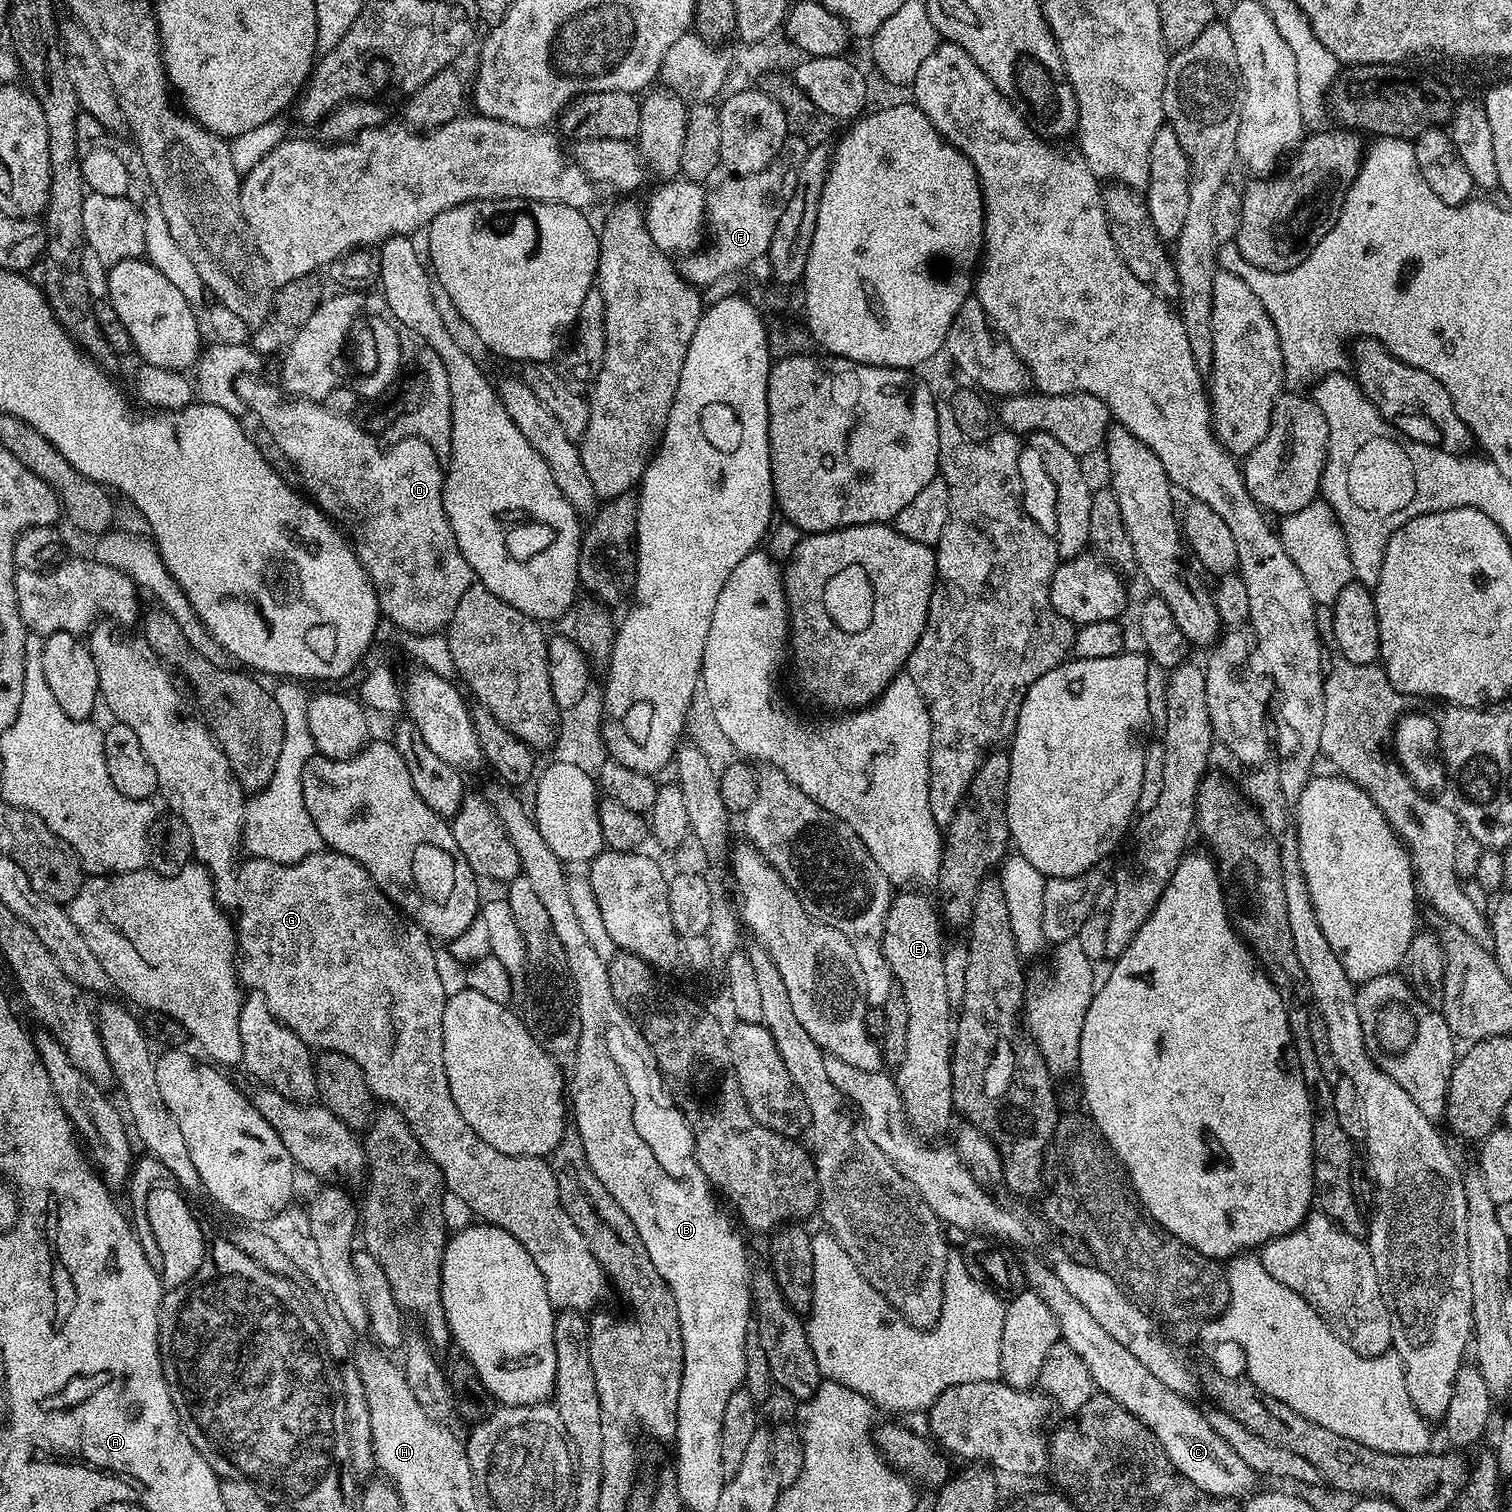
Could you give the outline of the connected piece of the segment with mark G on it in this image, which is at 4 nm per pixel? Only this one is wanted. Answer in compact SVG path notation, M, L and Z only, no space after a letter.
M108 622L97 623L91 629L90 635L92 637L87 637L86 640L89 650L92 651L94 662L98 666L98 686L103 703L108 703L109 710L116 715L113 717L119 723L130 726L130 730L134 730L134 734L138 734L138 742L142 742L142 750L146 750L146 758L150 758L150 766L154 766L154 774L158 774L158 792L161 797L164 795L164 800L168 803L167 811L180 816L182 822L186 822L192 835L192 855L212 875L212 889L216 895L216 903L229 913L234 914L236 947L238 949L238 979L241 985L245 989L263 994L266 998L266 1006L270 1006L270 1014L274 1014L274 1018L278 1018L290 1031L298 1034L298 1038L302 1038L302 1042L306 1042L309 1048L320 1052L341 1052L354 1062L358 1062L358 1066L362 1066L362 1074L366 1074L368 1089L372 1091L373 1097L377 1101L384 1100L380 1102L398 1109L404 1115L410 1130L418 1138L420 1145L424 1147L424 1153L438 1166L438 1170L442 1170L445 1189L462 1198L472 1211L473 1217L479 1218L483 1223L493 1224L506 1230L506 1234L510 1234L514 1238L518 1238L518 1242L522 1242L526 1254L530 1254L530 1258L534 1258L534 1266L538 1266L538 1270L542 1270L542 1278L546 1282L546 1294L550 1298L553 1309L581 1314L587 1313L587 1308L593 1307L592 1309L595 1309L597 1307L595 1304L607 1292L610 1292L610 1281L605 1276L602 1266L593 1256L586 1238L580 1233L578 1226L574 1226L570 1214L566 1214L560 1196L556 1193L556 1179L552 1173L551 1163L539 1156L507 1156L494 1150L494 1146L482 1142L482 1138L478 1138L478 1134L474 1134L474 1130L470 1130L470 1126L466 1126L466 1118L462 1118L462 1114L458 1114L458 1106L454 1106L454 1098L450 1098L450 1086L446 1078L446 1066L442 1054L442 1014L449 993L444 992L444 980L440 977L439 970L436 969L436 952L432 949L433 941L428 933L423 928L418 927L413 920L408 919L385 896L384 891L372 881L370 874L361 864L354 858L344 856L340 852L321 850L314 853L313 856L299 860L297 864L279 864L273 860L257 860L255 858L240 860L244 835L246 792L245 789L241 788L236 775L232 773L232 767L228 765L223 748L216 743L211 731L199 719L196 721L191 720L188 716L183 716L184 708L180 705L180 692L176 689L175 682L172 681L173 673L156 655L155 650L149 646L147 640L143 638L120 640L119 634L111 627L115 628Z

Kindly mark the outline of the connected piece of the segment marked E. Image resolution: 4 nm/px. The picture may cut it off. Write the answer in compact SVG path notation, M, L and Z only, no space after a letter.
M904 890L901 894L893 895L892 905L888 907L888 913L884 919L884 933L882 934L882 954L886 958L886 962L892 971L893 981L898 982L898 987L902 990L902 994L906 998L906 1007L910 1010L910 1023L906 1025L906 1058L902 1058L902 1062L895 1069L894 1079L896 1081L897 1090L900 1092L902 1106L904 1107L904 1116L907 1120L907 1126L912 1129L919 1137L925 1141L936 1142L941 1139L940 1136L952 1124L952 1116L954 1117L954 1109L952 1106L952 1046L954 1043L954 1012L952 1016L952 1008L954 1002L950 998L950 994L946 990L946 966L944 965L944 958L946 955L946 943L944 944L944 936L940 933L940 924L942 925L942 916L938 911L937 905L932 904L916 890Z

